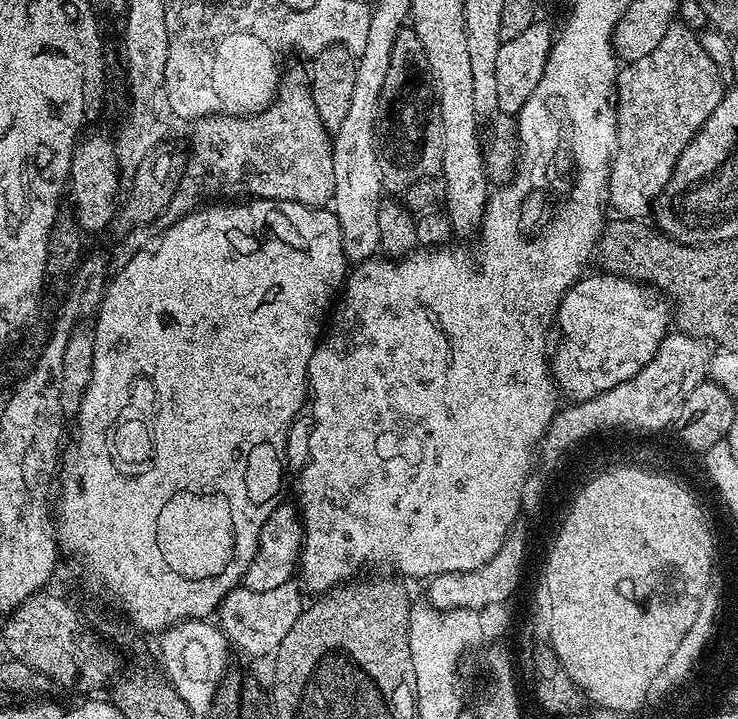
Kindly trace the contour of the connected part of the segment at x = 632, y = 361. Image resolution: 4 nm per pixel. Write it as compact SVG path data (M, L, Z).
M596 270L593 276L591 276L591 274L581 276L576 283L570 286L570 290L566 290L566 294L560 299L560 309L556 311L556 324L558 325L558 329L560 328L560 341L558 341L557 344L555 341L554 351L550 356L552 379L556 381L556 387L563 395L565 392L566 395L573 396L570 397L573 401L590 400L596 395L600 395L612 387L618 386L619 383L624 383L628 379L634 378L634 376L654 358L655 351L658 350L659 344L670 332L670 304L664 293L652 287L651 284L641 284L638 280L631 280L625 276L615 276L613 272Z

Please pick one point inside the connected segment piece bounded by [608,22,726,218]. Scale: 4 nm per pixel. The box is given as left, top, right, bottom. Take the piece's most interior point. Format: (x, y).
(662, 100)

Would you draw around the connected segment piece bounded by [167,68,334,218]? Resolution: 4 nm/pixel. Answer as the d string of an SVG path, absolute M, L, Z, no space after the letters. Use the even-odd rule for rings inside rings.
M305 69L285 71L275 98L260 111L252 115L201 116L191 126L192 145L186 148L186 163L176 197L168 207L169 217L194 212L201 202L224 202L229 198L285 200L311 208L325 207L331 201L332 136L318 118Z

